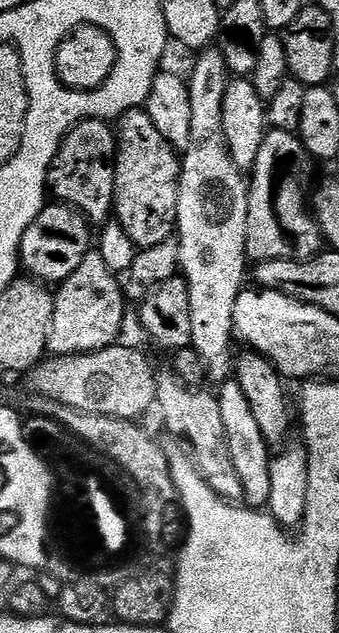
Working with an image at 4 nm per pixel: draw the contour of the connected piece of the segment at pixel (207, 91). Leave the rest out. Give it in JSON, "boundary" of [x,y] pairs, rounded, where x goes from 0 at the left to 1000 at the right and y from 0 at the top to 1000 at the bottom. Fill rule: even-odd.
{"boundary":[[[617,74],[587,79],[581,90],[590,92],[569,100],[566,117],[549,122],[560,144],[560,232],[537,237],[513,368],[531,382],[528,430],[560,453],[563,550],[596,561],[596,573],[614,581],[614,602],[658,605],[690,589],[690,479],[726,450],[720,423],[737,419],[726,397],[735,288],[690,258],[667,226],[667,207],[655,207],[655,150],[667,150],[678,126],[658,84],[646,74]]]}

